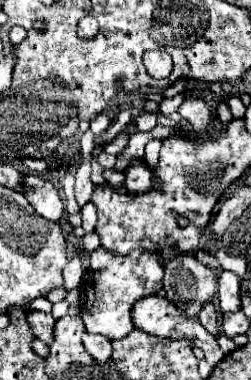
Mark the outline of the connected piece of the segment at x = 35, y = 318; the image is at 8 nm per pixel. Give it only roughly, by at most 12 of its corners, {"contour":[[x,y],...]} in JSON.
{"contour":[[27,312],[27,322],[43,344],[51,344],[55,320],[45,312]]}

